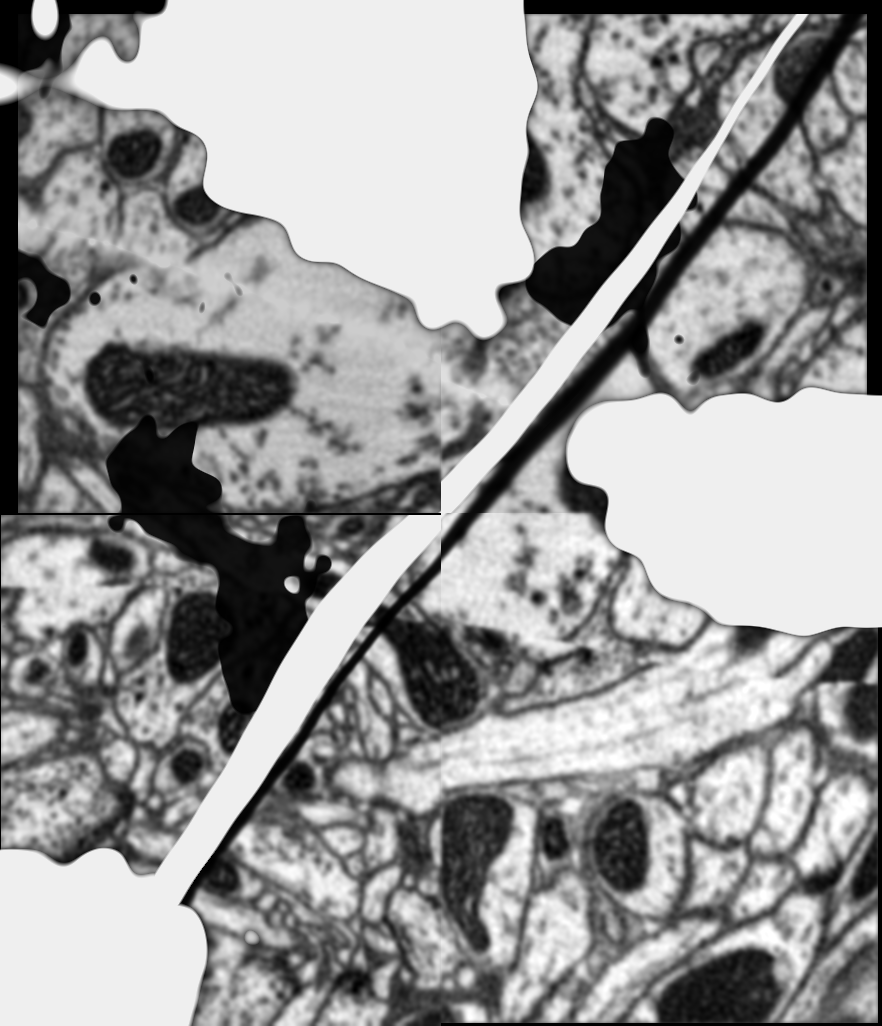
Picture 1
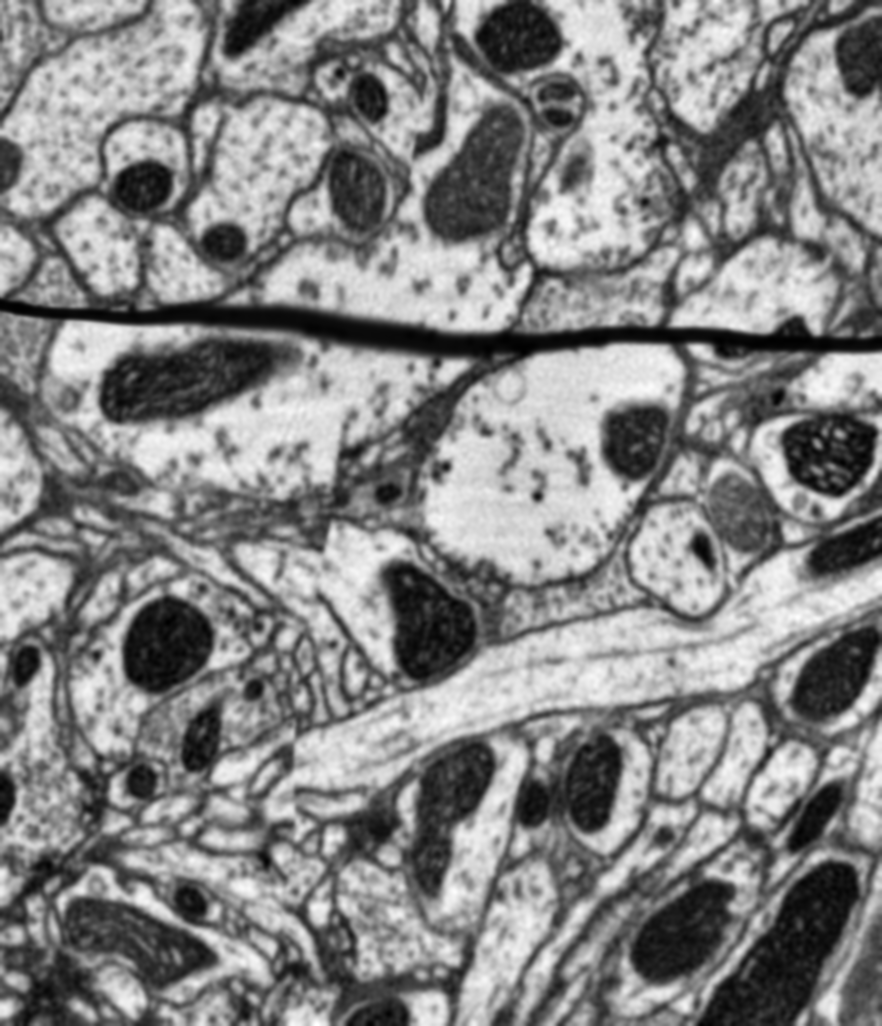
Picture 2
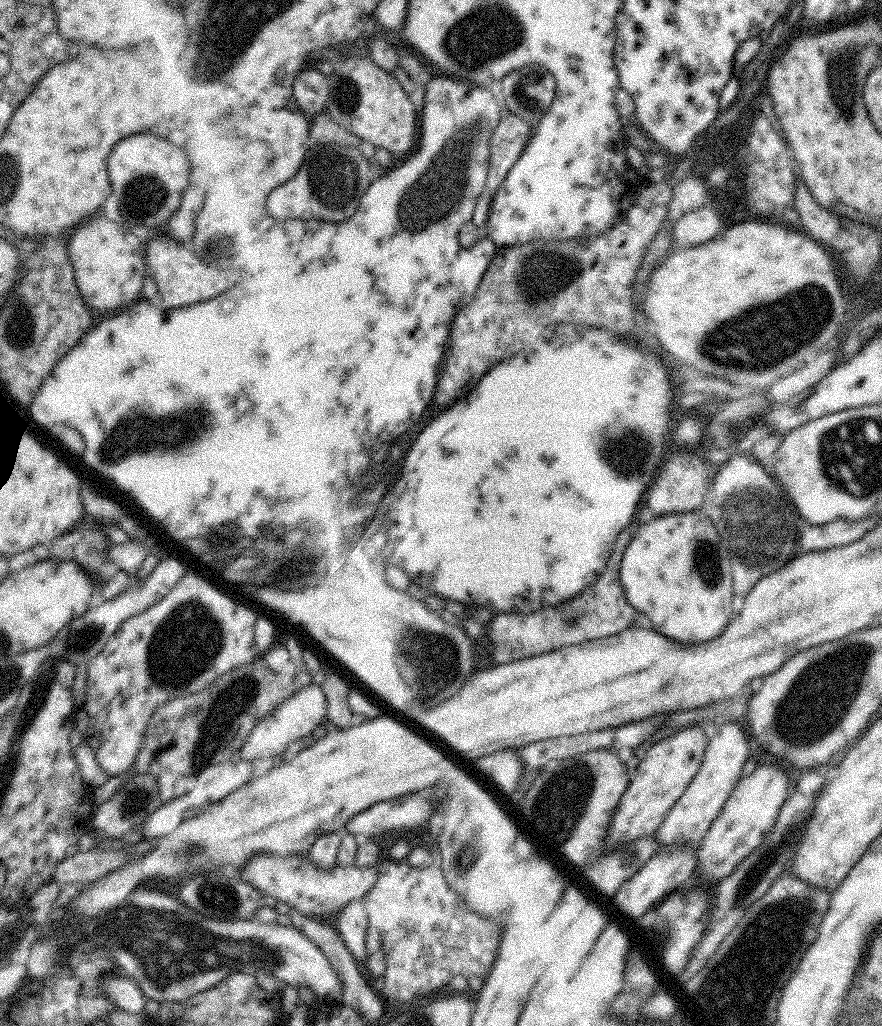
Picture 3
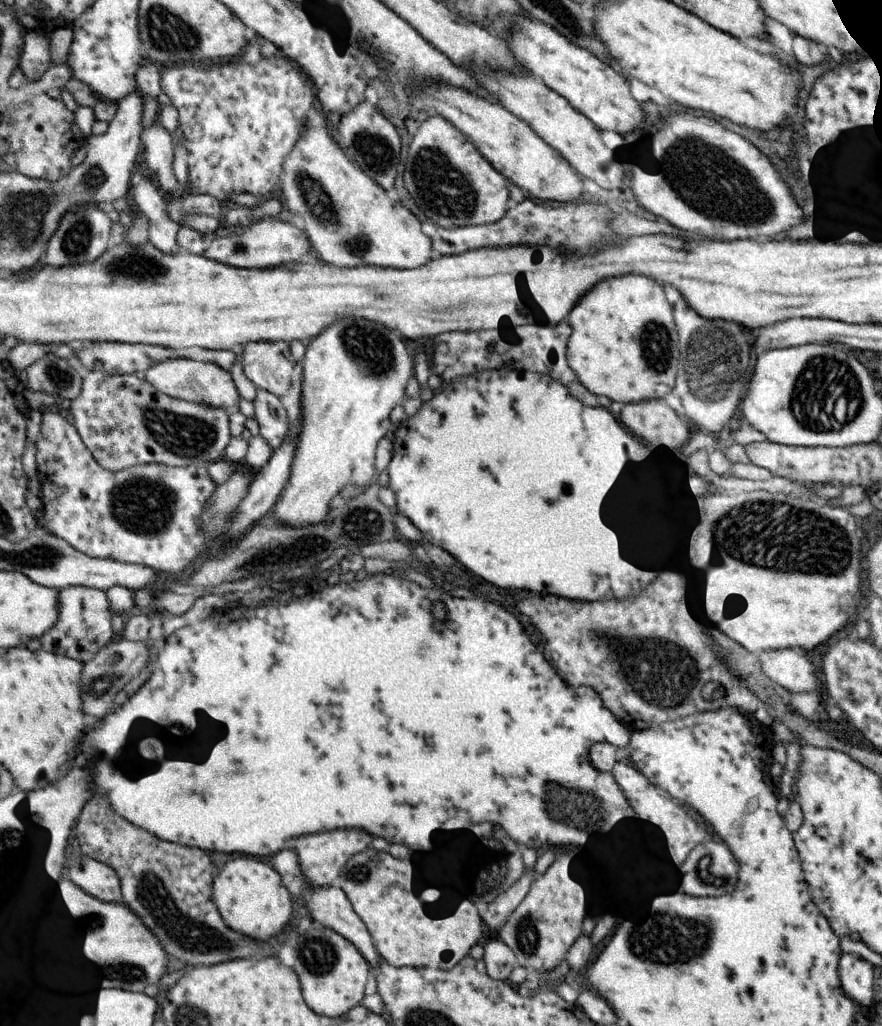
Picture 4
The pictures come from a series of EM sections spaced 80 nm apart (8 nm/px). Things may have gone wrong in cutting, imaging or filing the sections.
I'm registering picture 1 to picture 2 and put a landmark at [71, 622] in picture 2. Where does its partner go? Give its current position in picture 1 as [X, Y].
[117, 621]

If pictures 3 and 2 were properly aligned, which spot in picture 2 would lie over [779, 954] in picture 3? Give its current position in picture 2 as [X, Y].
[820, 930]

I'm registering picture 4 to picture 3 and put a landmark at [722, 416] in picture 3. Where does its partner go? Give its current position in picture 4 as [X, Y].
[718, 477]

